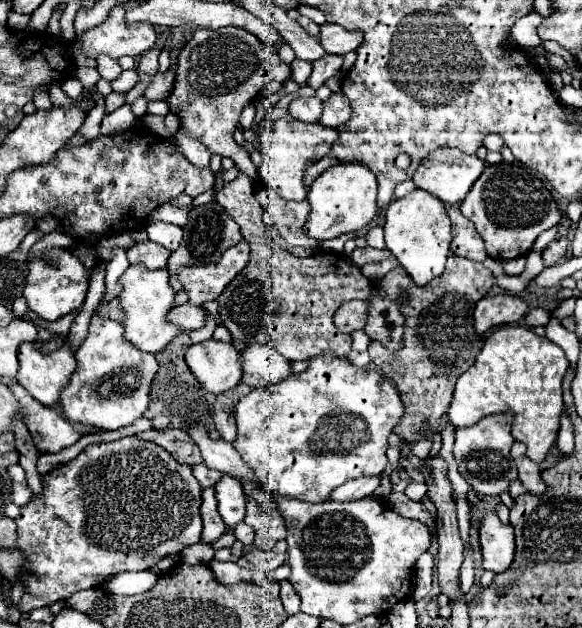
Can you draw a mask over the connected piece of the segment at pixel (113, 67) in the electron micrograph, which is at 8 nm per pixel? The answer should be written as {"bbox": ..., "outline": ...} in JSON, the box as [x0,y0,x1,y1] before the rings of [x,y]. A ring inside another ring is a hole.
{"bbox":[98,56,122,82],"outline":[[[100,56],[100,58],[98,58],[98,72],[100,72],[100,76],[102,76],[102,78],[106,78],[106,80],[114,82],[114,80],[120,76],[122,68],[120,68],[120,64],[118,64],[116,60],[112,62],[110,58]]]}

